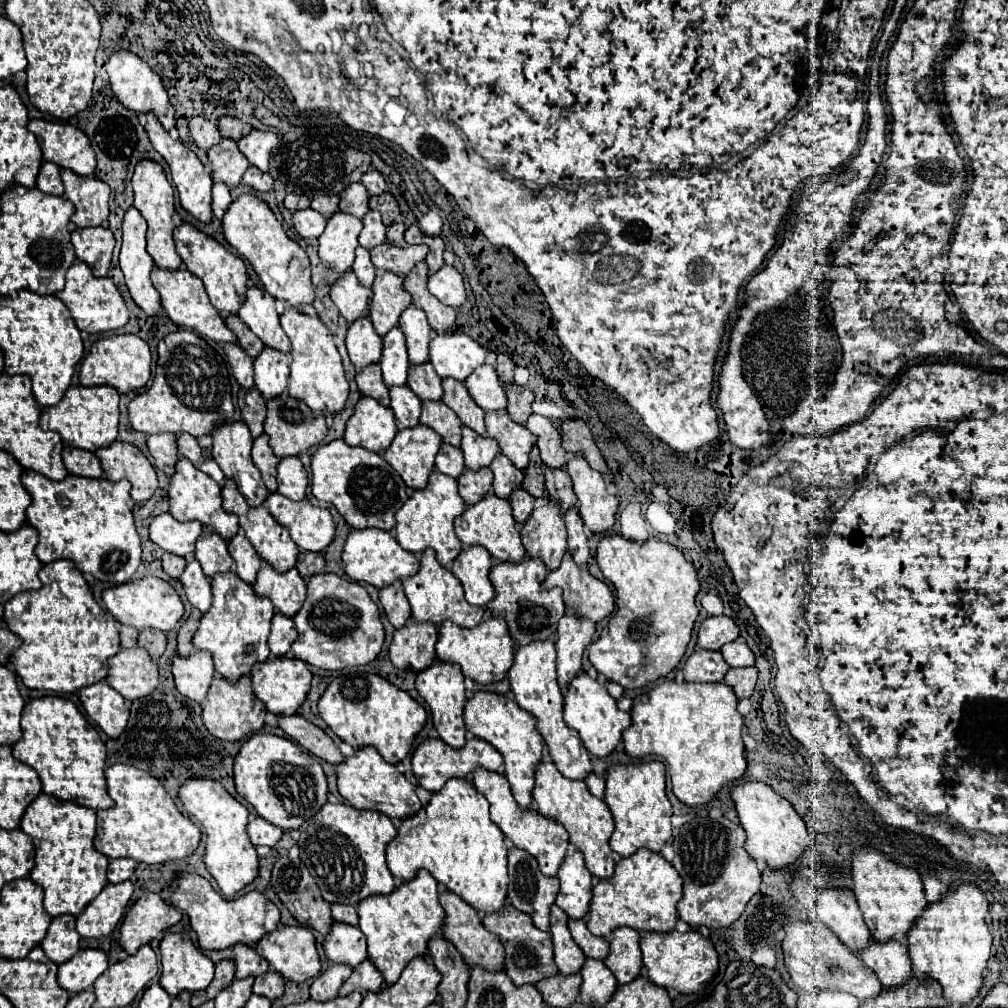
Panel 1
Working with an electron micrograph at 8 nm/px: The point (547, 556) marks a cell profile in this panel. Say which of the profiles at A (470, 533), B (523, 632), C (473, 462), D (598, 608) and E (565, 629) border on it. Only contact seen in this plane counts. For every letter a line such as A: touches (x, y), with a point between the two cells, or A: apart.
A: touches (522, 541)
B: touches (541, 562)
C: apart
D: touches (560, 564)
E: apart

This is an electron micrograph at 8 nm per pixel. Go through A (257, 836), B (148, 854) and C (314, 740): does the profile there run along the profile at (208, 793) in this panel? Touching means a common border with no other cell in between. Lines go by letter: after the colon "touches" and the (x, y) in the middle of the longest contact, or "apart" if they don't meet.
A: touches (248, 835)
B: touches (189, 817)
C: apart

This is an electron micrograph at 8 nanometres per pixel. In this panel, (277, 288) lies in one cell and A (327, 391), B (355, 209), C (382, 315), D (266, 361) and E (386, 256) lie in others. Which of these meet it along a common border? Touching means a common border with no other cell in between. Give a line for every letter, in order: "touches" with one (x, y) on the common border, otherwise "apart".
A: touches (294, 308)
B: apart
C: apart
D: apart
E: apart

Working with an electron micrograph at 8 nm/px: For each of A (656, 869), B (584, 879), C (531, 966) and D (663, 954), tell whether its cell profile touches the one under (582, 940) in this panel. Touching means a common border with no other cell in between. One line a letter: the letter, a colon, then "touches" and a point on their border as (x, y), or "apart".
A: touches (593, 933)
B: touches (576, 918)
C: apart
D: apart

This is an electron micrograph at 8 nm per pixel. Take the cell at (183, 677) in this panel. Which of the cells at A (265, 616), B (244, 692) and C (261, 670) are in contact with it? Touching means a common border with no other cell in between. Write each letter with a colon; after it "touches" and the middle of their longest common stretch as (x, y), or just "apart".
A: touches (210, 657)
B: touches (208, 689)
C: apart

